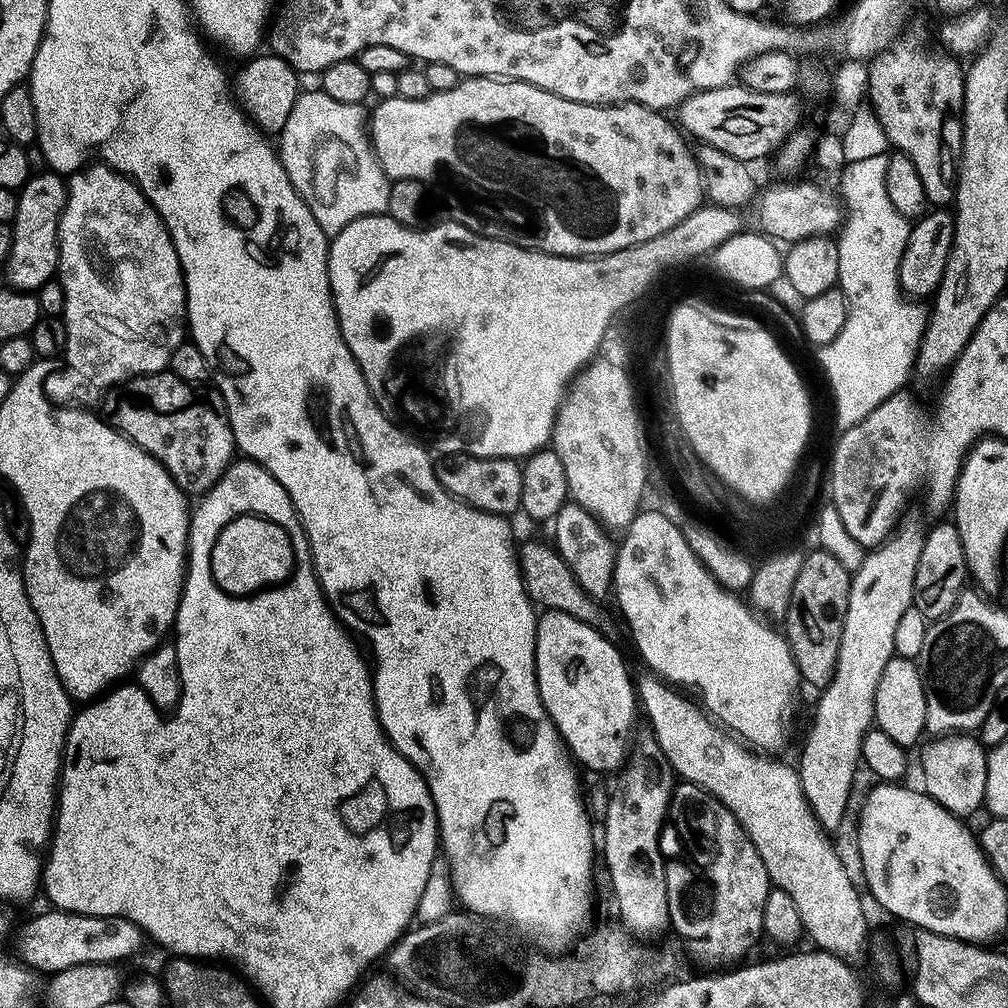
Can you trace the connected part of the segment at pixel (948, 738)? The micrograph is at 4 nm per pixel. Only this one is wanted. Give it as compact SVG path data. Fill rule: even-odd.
M949 734L929 741L928 745L925 743L919 749L920 772L924 775L923 791L950 814L958 818L969 818L985 803L988 777L988 752L985 745L972 734Z

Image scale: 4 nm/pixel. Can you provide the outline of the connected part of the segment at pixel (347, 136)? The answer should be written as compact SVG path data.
M304 90L294 102L294 110L290 110L286 126L278 134L278 155L282 166L296 192L307 202L308 209L329 237L337 236L342 228L350 226L350 222L359 216L379 216L388 210L390 181L372 148L370 120L364 110L359 104L334 102L334 98L322 90Z

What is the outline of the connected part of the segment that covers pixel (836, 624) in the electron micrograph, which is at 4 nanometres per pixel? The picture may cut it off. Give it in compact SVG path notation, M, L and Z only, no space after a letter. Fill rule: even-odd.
M815 550L805 555L800 562L798 578L792 591L792 607L788 609L786 639L796 668L805 685L813 684L816 690L823 690L832 681L838 662L838 650L842 638L842 626L846 606L850 598L852 577L850 570L834 558L834 554Z

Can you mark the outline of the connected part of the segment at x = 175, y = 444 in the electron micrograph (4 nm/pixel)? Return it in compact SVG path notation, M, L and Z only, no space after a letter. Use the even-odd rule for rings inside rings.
M165 370L154 372L150 376L135 376L127 381L128 393L121 398L121 408L116 412L114 424L129 440L146 450L151 456L156 457L167 468L177 484L185 489L203 493L212 487L223 474L224 469L233 463L234 441L232 427L228 421L228 414L224 410L224 401L220 398L219 391L212 390L207 396L199 392L195 383L180 379L175 372Z

